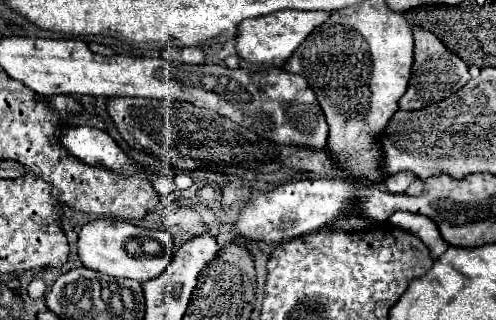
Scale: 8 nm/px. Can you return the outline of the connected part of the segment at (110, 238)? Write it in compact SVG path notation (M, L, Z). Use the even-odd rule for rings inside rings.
M95 220L79 232L79 258L85 268L103 272L115 278L133 278L147 282L159 276L173 254L173 238L165 230L147 230L119 220Z

